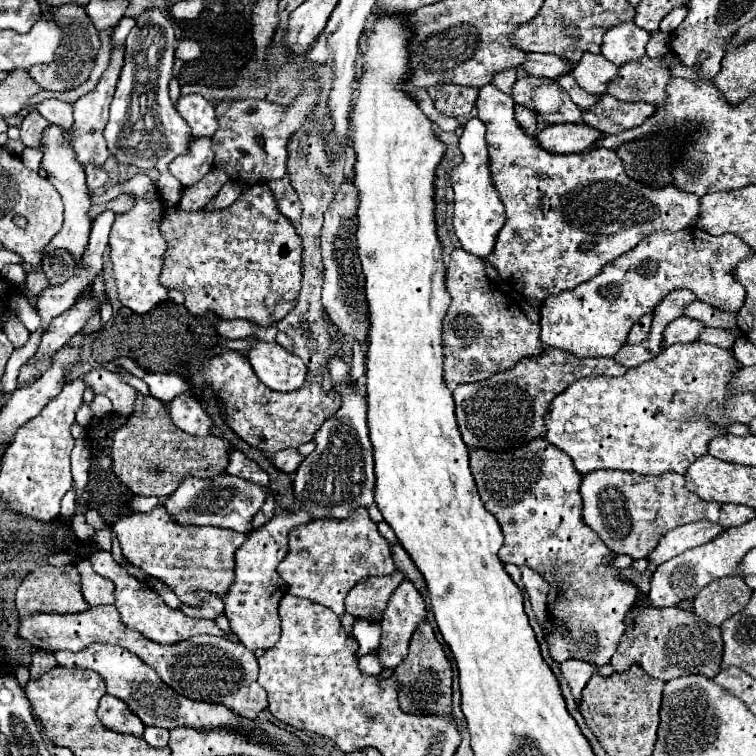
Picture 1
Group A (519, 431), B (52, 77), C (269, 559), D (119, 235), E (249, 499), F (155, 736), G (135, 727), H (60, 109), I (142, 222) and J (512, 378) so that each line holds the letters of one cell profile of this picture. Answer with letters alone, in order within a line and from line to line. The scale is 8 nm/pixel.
A J
B
C
D I
E
F
G
H

